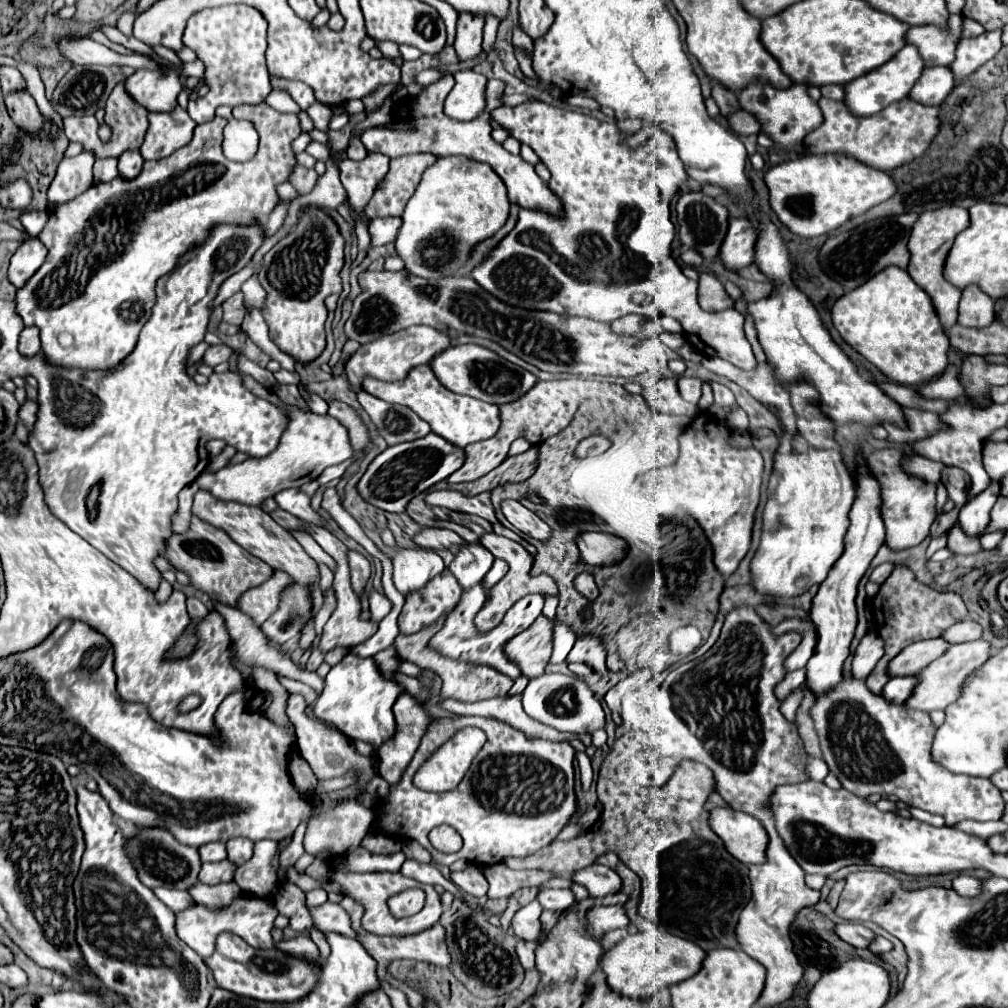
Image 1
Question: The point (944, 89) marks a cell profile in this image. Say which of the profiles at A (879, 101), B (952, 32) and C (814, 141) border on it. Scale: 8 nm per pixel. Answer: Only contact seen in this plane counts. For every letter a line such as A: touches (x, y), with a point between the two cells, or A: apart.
A: touches (916, 82)
B: touches (937, 65)
C: touches (923, 104)

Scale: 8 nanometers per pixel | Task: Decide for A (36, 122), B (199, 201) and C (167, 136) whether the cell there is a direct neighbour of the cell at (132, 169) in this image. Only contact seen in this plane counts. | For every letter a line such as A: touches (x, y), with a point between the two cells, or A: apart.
A: apart
B: touches (132, 178)
C: touches (141, 156)

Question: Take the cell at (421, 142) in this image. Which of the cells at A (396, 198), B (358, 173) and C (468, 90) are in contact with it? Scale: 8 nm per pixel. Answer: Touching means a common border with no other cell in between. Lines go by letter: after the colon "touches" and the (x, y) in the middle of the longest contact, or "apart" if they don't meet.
A: touches (414, 153)
B: touches (380, 153)
C: touches (456, 118)

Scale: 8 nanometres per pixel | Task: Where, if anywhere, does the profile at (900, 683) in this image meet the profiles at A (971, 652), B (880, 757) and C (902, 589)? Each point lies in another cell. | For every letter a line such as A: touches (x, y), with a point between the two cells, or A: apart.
A: touches (913, 689)
B: touches (891, 702)
C: touches (885, 685)

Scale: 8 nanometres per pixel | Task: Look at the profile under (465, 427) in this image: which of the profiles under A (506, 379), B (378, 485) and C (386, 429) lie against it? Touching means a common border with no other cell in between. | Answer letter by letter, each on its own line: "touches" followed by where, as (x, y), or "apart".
A: touches (458, 392)
B: touches (447, 440)
C: touches (400, 405)

